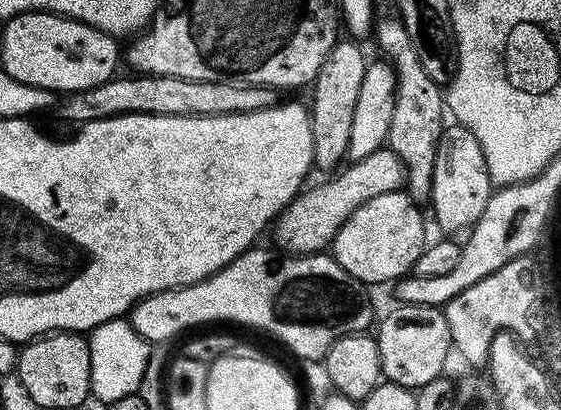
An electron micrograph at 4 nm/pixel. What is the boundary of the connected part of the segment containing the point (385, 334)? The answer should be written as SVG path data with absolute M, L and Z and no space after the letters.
M403 303L380 323L375 331L382 376L388 382L420 389L431 381L442 378L445 362L449 359L453 341L448 329L447 317L440 307Z

